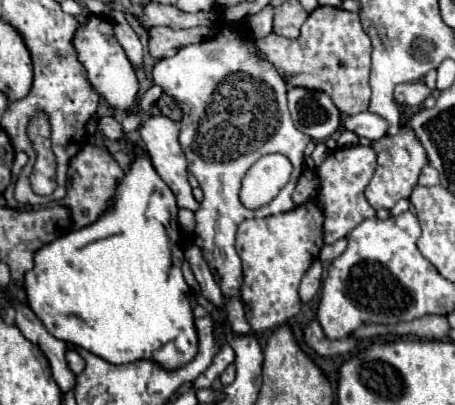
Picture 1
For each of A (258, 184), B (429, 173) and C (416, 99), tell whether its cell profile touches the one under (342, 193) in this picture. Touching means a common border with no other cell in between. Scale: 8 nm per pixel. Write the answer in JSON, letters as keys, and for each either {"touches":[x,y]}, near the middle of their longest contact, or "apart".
{"A":"apart","B":"apart","C":"apart"}

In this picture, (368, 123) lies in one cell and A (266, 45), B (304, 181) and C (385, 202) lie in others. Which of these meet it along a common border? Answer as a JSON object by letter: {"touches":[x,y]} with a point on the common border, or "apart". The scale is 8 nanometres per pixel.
{"A":{"touches":[356,113]},"B":"apart","C":{"touches":[379,138]}}

